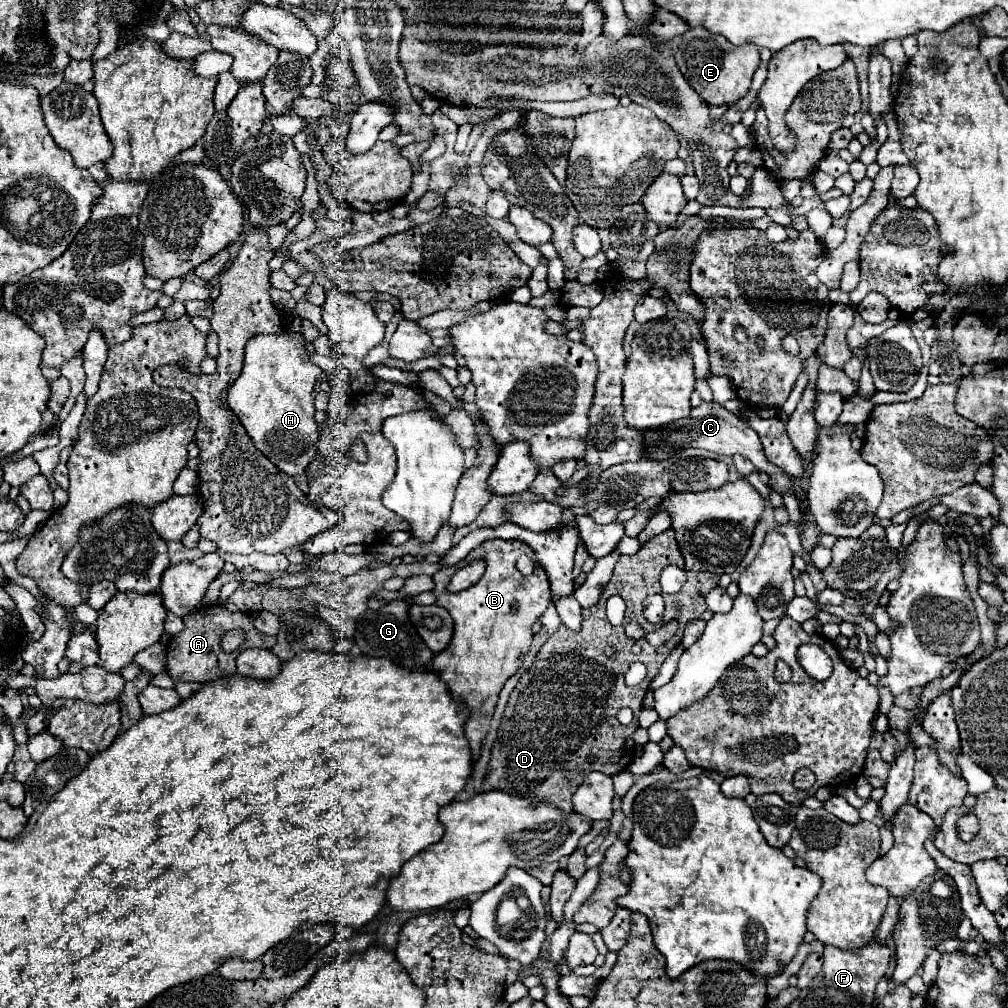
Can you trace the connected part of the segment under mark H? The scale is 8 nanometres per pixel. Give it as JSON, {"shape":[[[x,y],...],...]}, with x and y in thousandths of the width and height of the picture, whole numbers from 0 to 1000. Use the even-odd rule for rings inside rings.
{"shape":[[[300,330],[254,332],[244,342],[240,372],[226,386],[226,402],[238,414],[250,439],[282,469],[300,475],[306,459],[313,453],[315,420],[312,416],[313,386],[321,368],[308,360]]]}

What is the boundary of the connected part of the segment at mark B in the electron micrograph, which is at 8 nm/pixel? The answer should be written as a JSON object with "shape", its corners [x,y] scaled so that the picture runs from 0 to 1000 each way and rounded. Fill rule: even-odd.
{"shape":[[[484,535],[470,547],[466,547],[450,563],[437,564],[431,570],[433,598],[446,606],[450,614],[450,632],[446,640],[431,652],[429,666],[446,682],[448,691],[456,693],[464,703],[460,729],[466,735],[470,757],[474,755],[480,733],[484,731],[484,721],[492,703],[494,689],[500,678],[518,662],[522,648],[526,646],[526,638],[530,632],[528,618],[546,600],[546,582],[542,568],[532,559],[530,568],[518,572],[518,568],[512,564],[512,555],[516,551],[524,551],[526,555],[530,555],[528,545],[518,537]],[[468,555],[482,557],[482,568],[478,570],[478,574],[460,586],[442,588],[446,572]]]}

